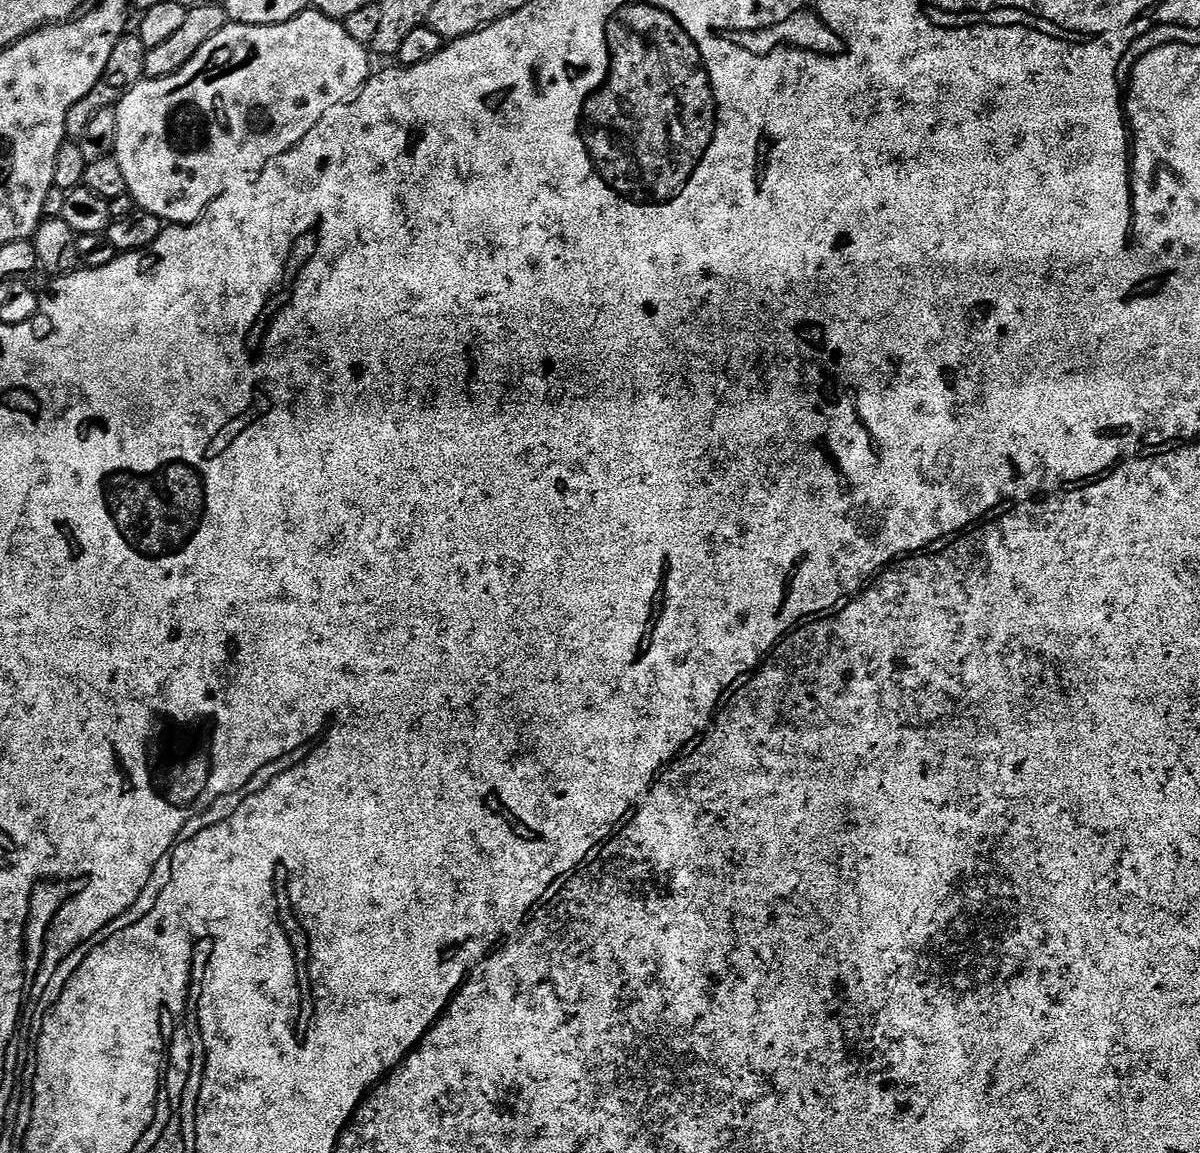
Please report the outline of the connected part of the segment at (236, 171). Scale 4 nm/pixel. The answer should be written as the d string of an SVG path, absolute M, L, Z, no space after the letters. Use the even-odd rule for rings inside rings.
M315 10L298 14L290 18L290 22L270 26L250 26L230 22L225 28L218 30L218 34L214 34L214 38L210 38L210 42L206 42L206 46L202 46L202 50L198 50L198 54L194 54L194 58L190 58L190 62L186 62L182 70L178 70L172 76L163 76L160 80L147 78L141 80L116 105L118 138L114 155L118 166L122 166L122 174L126 178L127 195L135 200L139 211L154 214L168 224L193 224L204 215L210 202L217 200L226 189L251 177L267 166L271 160L286 154L298 142L302 142L302 138L306 138L306 134L314 130L318 118L322 118L322 114L326 114L330 106L347 104L352 97L357 96L370 75L368 56L370 57L369 49L365 45L354 42L354 38L346 34L341 21L326 18L321 12Z

